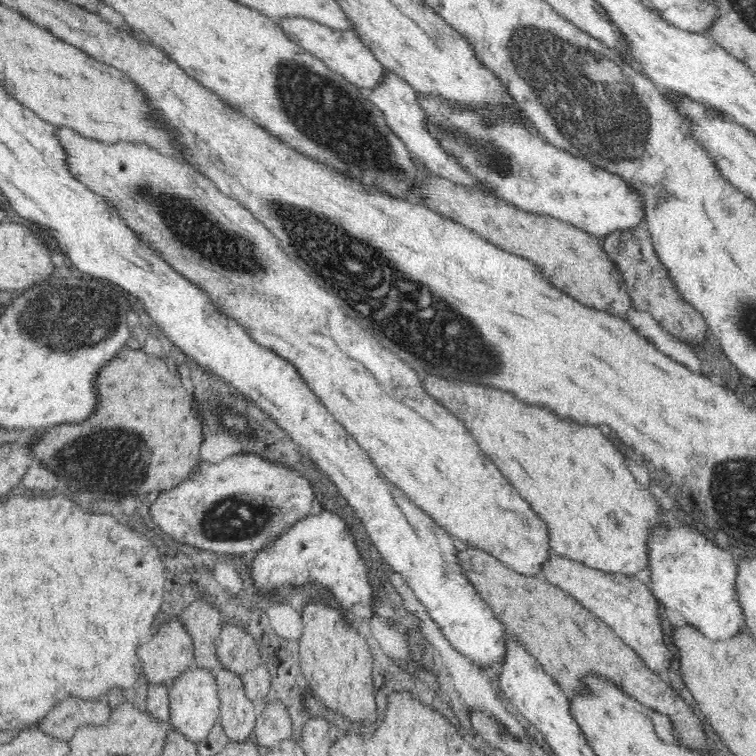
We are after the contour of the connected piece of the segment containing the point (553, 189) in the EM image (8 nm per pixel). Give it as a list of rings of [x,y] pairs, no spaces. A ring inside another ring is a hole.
[[[424,93],[417,94],[417,102],[421,106],[427,121],[425,127],[432,138],[438,141],[446,152],[453,154],[459,164],[463,164],[469,176],[483,186],[495,188],[495,196],[502,201],[517,206],[526,212],[550,216],[556,220],[567,222],[584,232],[596,237],[605,237],[614,231],[627,231],[636,225],[644,227],[645,215],[642,206],[643,198],[635,192],[634,186],[628,186],[618,175],[590,164],[587,160],[575,157],[567,150],[551,145],[529,124],[522,119],[512,117],[512,113],[495,123],[482,123],[480,115],[472,109],[460,109],[452,105],[444,97],[432,97]]]

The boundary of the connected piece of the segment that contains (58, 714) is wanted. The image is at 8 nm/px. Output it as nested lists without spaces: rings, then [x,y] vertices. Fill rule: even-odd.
[[[66,698],[49,710],[38,728],[44,734],[53,736],[58,740],[68,741],[75,730],[86,724],[103,725],[110,718],[113,705],[100,699],[98,702],[83,698]],[[68,700],[68,702],[66,702]]]

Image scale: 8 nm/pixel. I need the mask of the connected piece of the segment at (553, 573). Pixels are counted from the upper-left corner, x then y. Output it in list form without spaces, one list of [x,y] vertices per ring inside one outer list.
[[[554,552],[549,554],[549,559],[541,570],[543,577],[552,585],[558,586],[582,603],[584,608],[606,623],[627,646],[631,646],[648,669],[666,678],[675,655],[670,646],[664,642],[662,622],[657,607],[658,600],[636,576],[606,573]]]

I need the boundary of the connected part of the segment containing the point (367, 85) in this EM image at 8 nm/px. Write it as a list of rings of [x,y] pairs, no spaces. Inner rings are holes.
[[[284,17],[278,19],[285,35],[298,46],[324,62],[332,72],[342,75],[361,90],[371,89],[381,83],[386,68],[372,55],[372,51],[357,37],[352,29],[334,30],[306,17]]]

